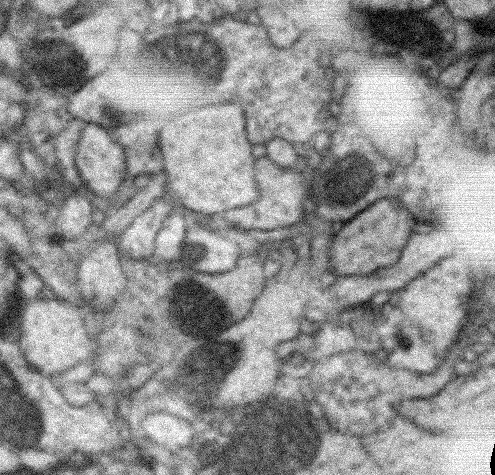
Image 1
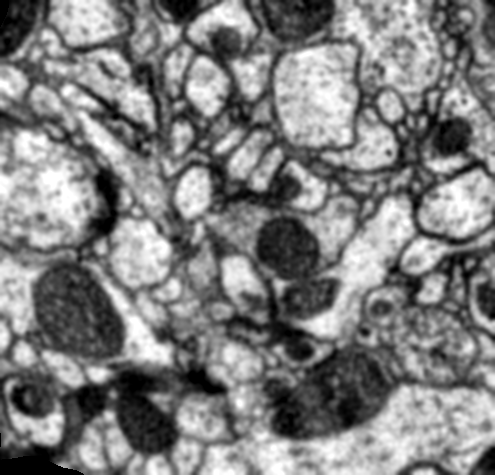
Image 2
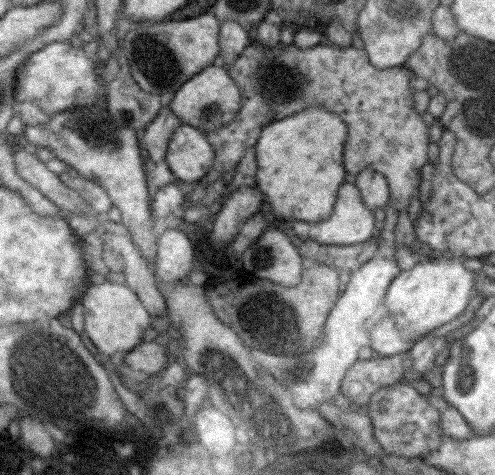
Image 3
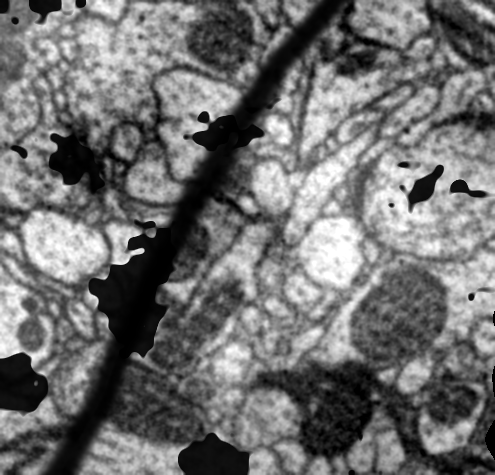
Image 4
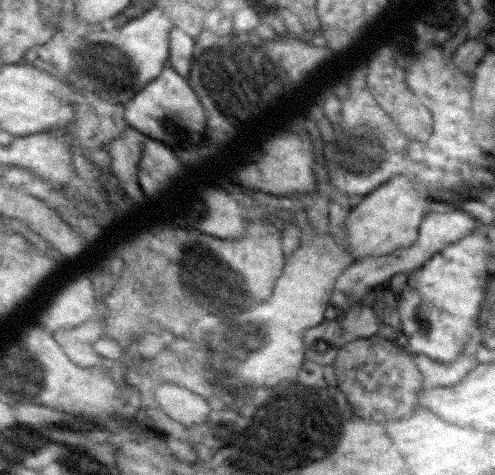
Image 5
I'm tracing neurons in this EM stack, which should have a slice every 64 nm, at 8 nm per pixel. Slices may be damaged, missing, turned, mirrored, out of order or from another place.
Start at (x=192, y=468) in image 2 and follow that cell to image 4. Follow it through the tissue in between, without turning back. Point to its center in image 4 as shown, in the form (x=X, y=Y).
(x=293, y=457)

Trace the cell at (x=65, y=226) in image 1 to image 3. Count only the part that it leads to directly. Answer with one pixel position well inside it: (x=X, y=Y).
(x=170, y=197)

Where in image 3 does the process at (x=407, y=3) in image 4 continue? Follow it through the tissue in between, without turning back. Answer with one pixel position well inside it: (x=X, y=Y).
(x=59, y=77)

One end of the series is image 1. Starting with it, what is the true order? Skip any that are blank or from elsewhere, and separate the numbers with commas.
1, 5, 2, 4, 3

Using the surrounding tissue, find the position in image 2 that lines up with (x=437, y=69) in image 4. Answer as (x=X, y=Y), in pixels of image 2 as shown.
(x=35, y=67)

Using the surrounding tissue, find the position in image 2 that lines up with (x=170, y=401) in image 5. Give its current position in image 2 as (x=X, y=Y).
(x=232, y=360)

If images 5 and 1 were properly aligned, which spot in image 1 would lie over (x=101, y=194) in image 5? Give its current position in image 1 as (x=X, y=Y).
(x=44, y=184)

